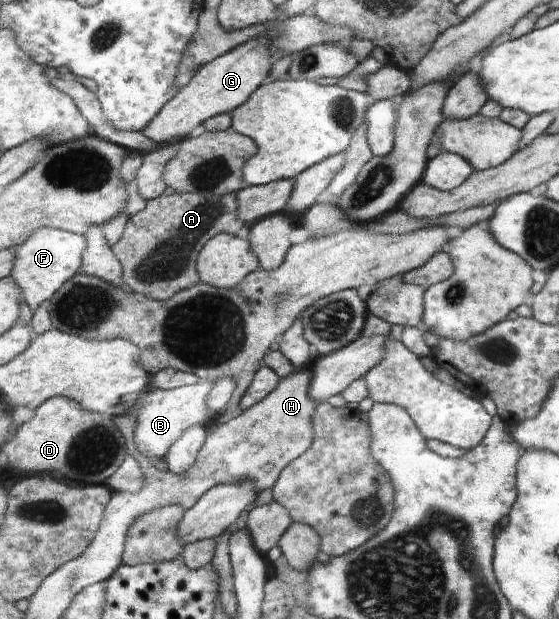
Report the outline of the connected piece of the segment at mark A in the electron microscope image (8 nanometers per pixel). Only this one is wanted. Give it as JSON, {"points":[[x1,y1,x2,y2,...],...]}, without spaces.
{"points":[[230,192,223,196,197,193,161,195,147,200,146,206,133,216,129,216,120,240,111,245,114,255,122,266,122,279,126,286,140,295,153,300,167,300,186,288,200,282,197,262,201,250,215,235,229,233,242,235,246,239,250,235,251,226,239,218,237,192]]}

